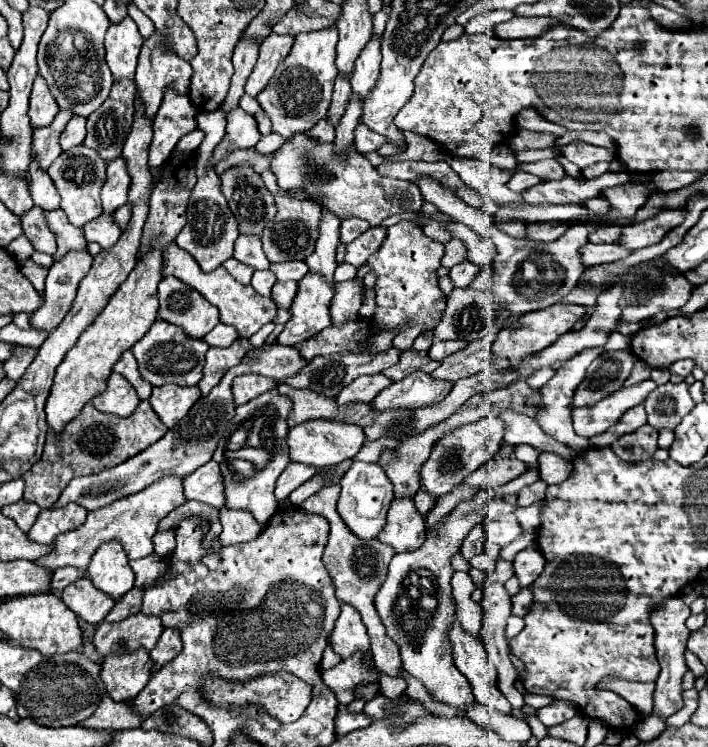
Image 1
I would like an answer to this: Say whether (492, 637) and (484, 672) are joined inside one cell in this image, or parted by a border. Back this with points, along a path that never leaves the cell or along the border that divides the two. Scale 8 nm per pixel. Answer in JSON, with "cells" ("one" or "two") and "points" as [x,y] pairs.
{"cells":"two","points":[[481,640],[485,645],[490,663],[495,665],[498,672],[499,690],[511,703],[512,709]]}

